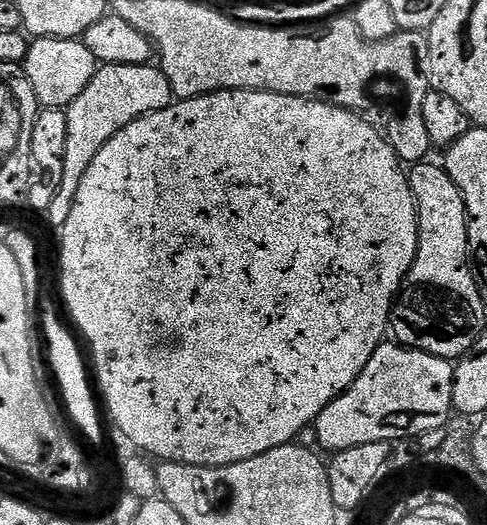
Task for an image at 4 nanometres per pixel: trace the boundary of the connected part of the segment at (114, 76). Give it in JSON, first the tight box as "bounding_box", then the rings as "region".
{"bounding_box":[44,64,175,228],"region":[[[105,64],[99,65],[96,76],[92,76],[92,84],[72,100],[70,106],[65,107],[68,116],[68,137],[64,147],[64,176],[60,179],[60,188],[54,193],[52,204],[45,210],[44,218],[54,225],[54,228],[62,227],[68,220],[68,212],[72,212],[72,204],[76,200],[76,192],[80,188],[80,180],[84,180],[84,172],[88,172],[92,160],[96,160],[96,152],[120,132],[120,128],[128,128],[132,120],[140,120],[140,116],[148,116],[152,112],[160,112],[168,108],[175,101],[174,93],[170,87],[168,76],[157,65],[147,64]]]}

